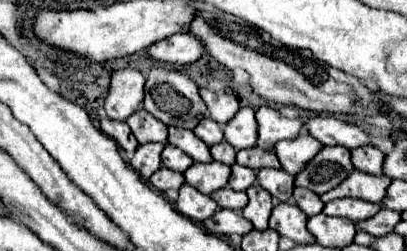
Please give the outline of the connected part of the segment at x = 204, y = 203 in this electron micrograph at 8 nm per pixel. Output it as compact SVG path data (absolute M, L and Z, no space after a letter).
M184 183L180 187L180 197L176 201L176 209L182 215L186 215L188 219L202 223L204 219L210 217L210 213L214 213L214 209L218 209L218 205L210 195L204 195L198 189L194 189L192 185Z

